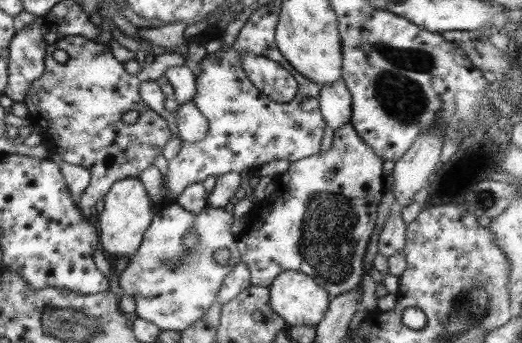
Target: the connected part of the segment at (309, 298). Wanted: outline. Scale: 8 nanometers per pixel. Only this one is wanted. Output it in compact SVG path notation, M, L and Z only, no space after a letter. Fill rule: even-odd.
M284 271L268 288L269 304L287 327L315 327L329 306L330 296L308 276Z

